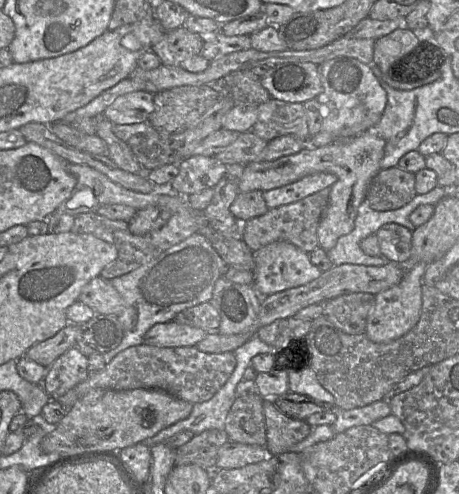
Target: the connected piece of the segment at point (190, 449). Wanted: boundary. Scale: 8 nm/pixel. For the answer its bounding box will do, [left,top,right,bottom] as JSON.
[175,429,228,472]

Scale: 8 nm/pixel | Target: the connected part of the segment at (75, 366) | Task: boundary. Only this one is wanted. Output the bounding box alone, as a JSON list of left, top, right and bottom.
[42,346,89,400]

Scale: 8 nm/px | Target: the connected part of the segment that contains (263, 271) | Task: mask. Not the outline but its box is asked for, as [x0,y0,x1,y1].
[254,241,322,297]

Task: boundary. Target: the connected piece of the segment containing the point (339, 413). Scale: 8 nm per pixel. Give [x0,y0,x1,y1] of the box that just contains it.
[332,399,391,434]

